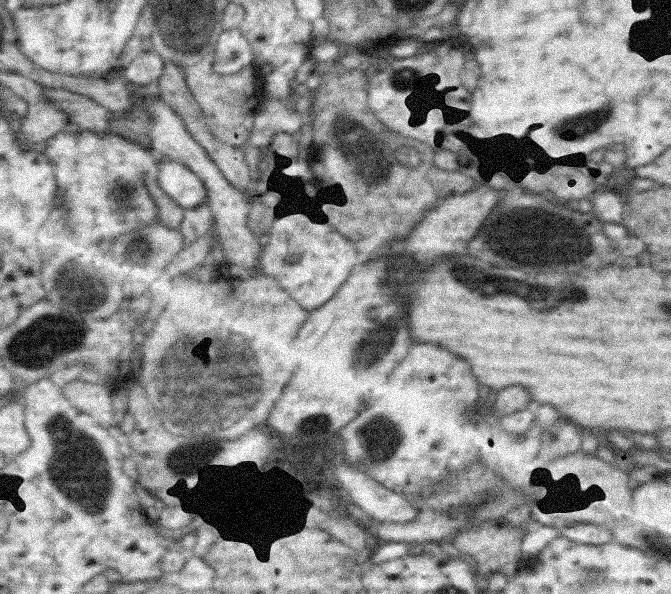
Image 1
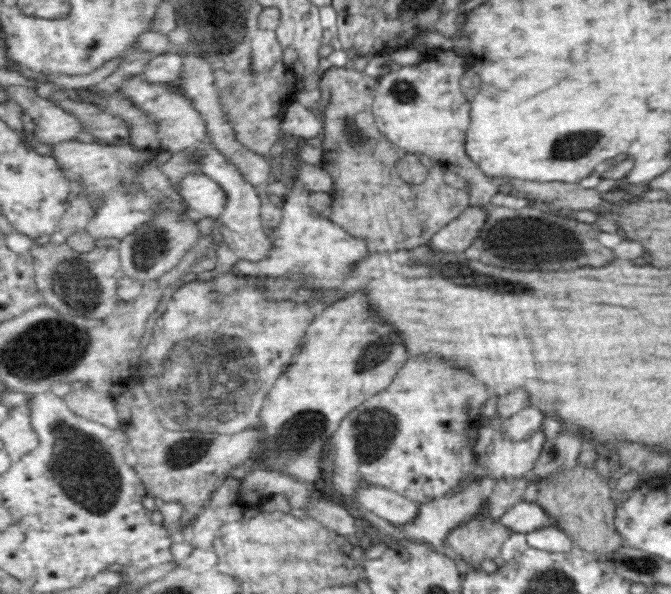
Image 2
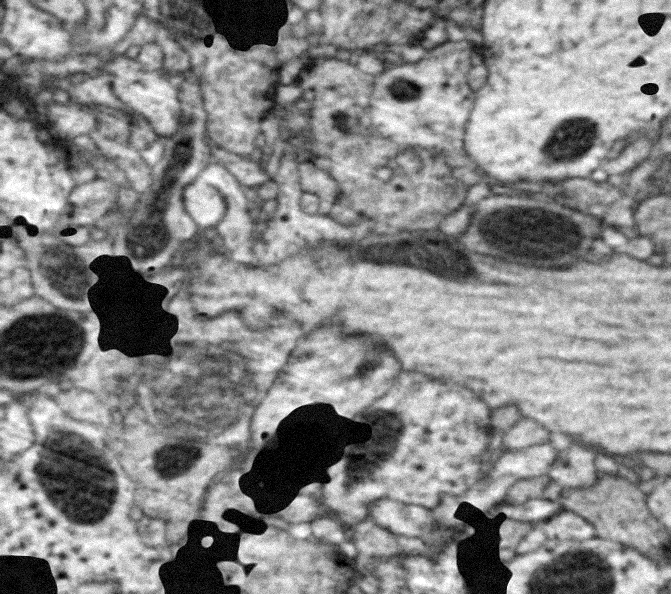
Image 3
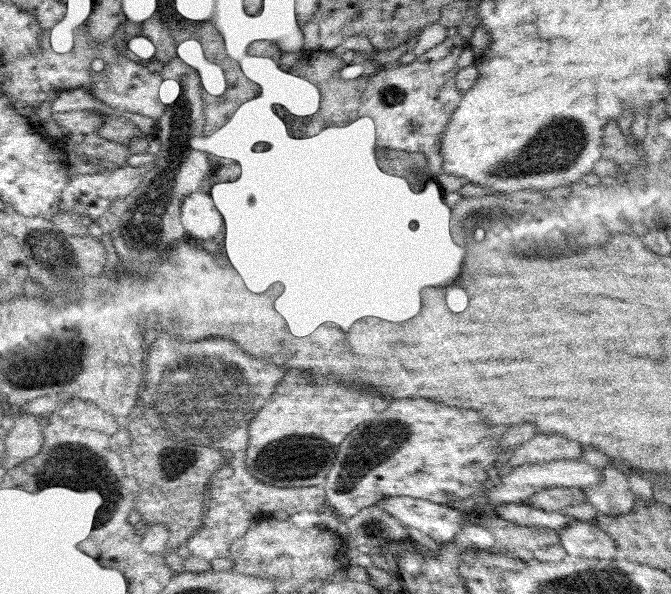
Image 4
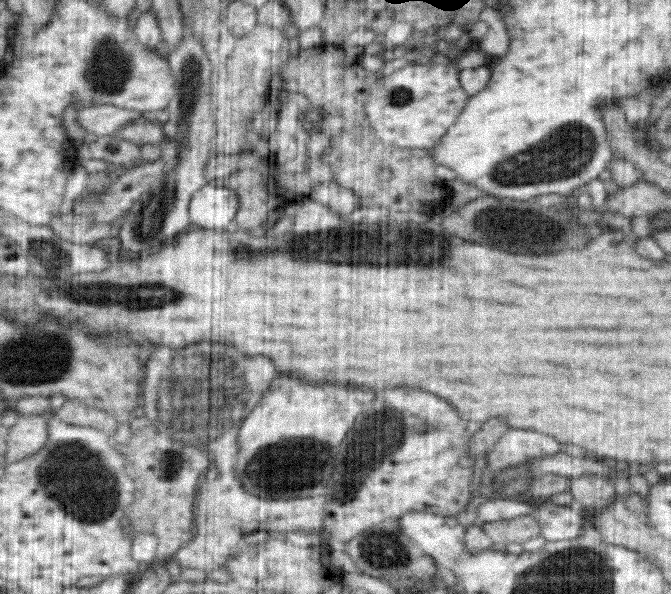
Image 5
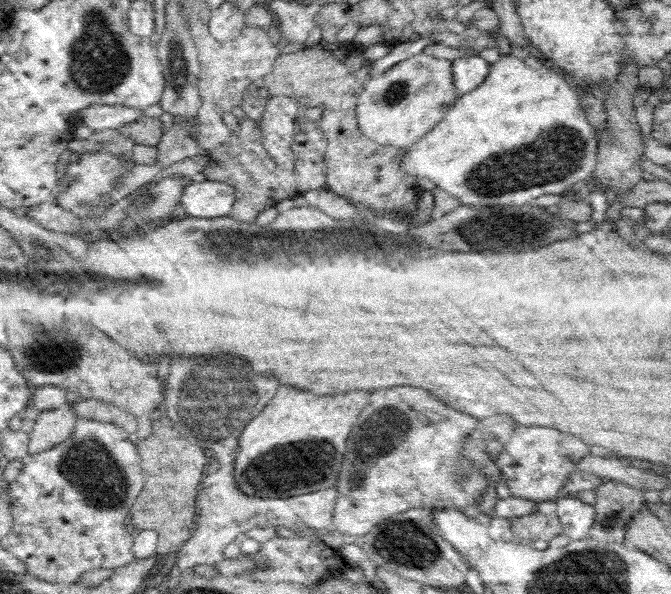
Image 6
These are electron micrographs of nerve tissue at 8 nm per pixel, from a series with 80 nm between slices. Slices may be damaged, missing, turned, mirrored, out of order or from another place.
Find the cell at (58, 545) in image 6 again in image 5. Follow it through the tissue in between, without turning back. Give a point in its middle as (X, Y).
(58, 514)

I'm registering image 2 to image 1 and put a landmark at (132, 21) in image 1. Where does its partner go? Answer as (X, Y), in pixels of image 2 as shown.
(146, 28)

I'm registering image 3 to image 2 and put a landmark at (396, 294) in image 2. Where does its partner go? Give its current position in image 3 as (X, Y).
(394, 291)

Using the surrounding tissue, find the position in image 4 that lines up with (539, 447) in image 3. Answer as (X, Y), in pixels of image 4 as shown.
(565, 457)

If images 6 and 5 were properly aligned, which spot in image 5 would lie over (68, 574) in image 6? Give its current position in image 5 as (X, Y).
(53, 582)

